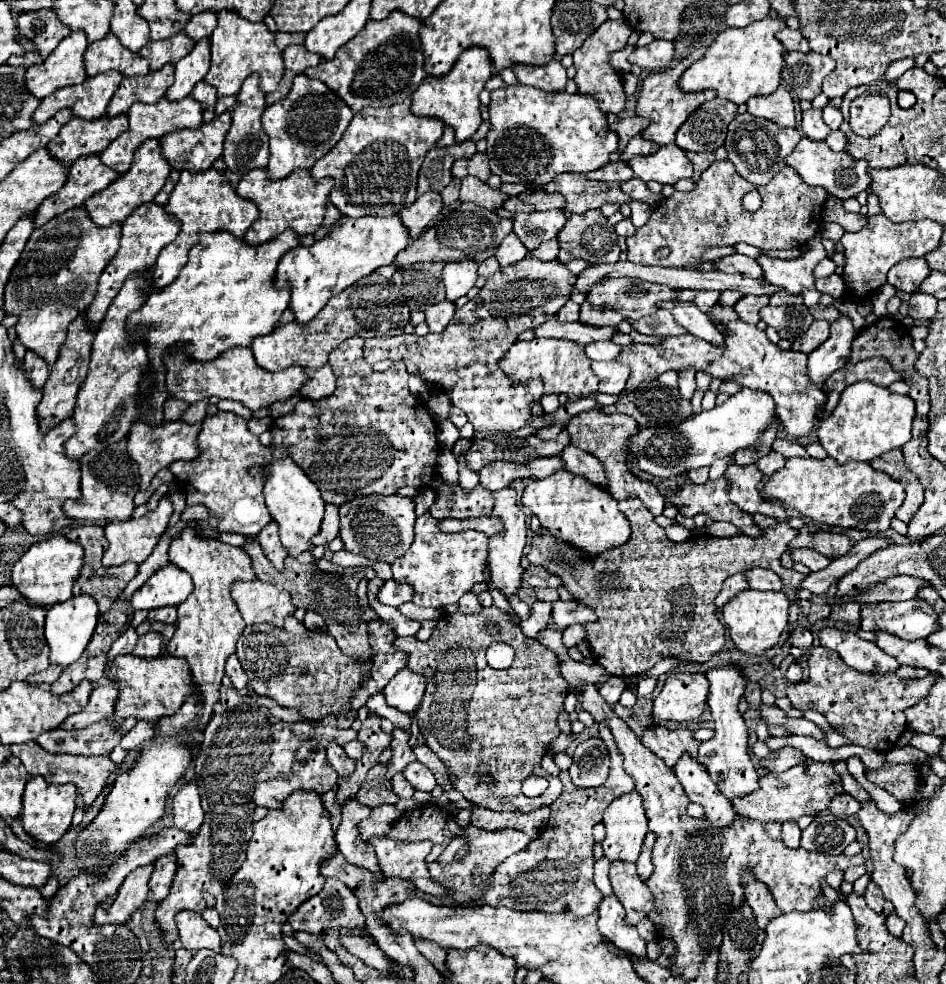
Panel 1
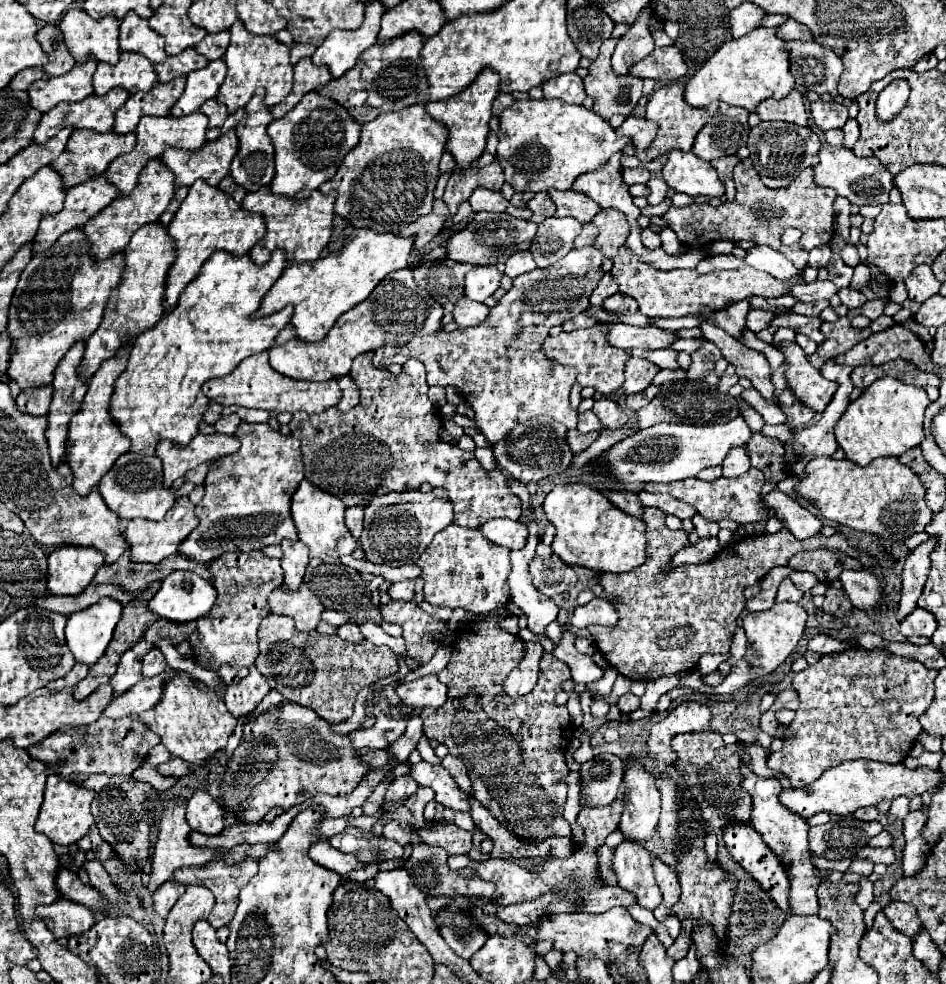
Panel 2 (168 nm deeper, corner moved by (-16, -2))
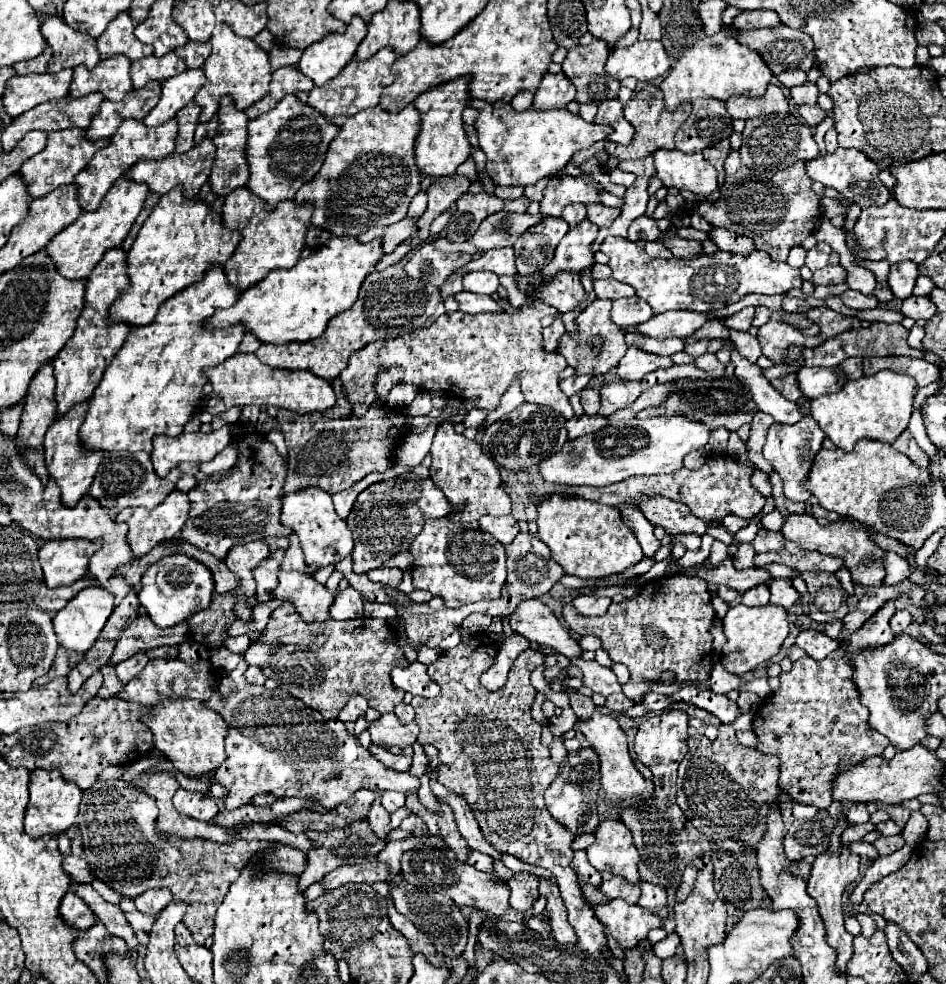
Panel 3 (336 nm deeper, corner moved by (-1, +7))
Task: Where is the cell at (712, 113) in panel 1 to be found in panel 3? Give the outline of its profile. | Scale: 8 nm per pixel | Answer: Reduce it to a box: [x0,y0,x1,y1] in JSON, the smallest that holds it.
[675,98,733,152]

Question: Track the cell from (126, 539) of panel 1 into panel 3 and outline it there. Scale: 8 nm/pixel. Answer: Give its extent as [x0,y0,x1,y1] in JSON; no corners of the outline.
[117,490,189,556]

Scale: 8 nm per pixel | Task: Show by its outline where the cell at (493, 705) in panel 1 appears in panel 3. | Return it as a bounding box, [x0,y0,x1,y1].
[411,634,607,958]

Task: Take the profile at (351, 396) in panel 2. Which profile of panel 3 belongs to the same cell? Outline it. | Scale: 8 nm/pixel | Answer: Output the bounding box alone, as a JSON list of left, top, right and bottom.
[323,380,351,418]

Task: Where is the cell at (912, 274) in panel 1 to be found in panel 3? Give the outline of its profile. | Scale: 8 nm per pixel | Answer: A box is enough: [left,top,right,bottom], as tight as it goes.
[887,262,919,300]

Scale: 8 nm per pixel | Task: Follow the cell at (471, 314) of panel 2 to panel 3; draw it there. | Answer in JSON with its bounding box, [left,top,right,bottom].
[455,292,505,314]

